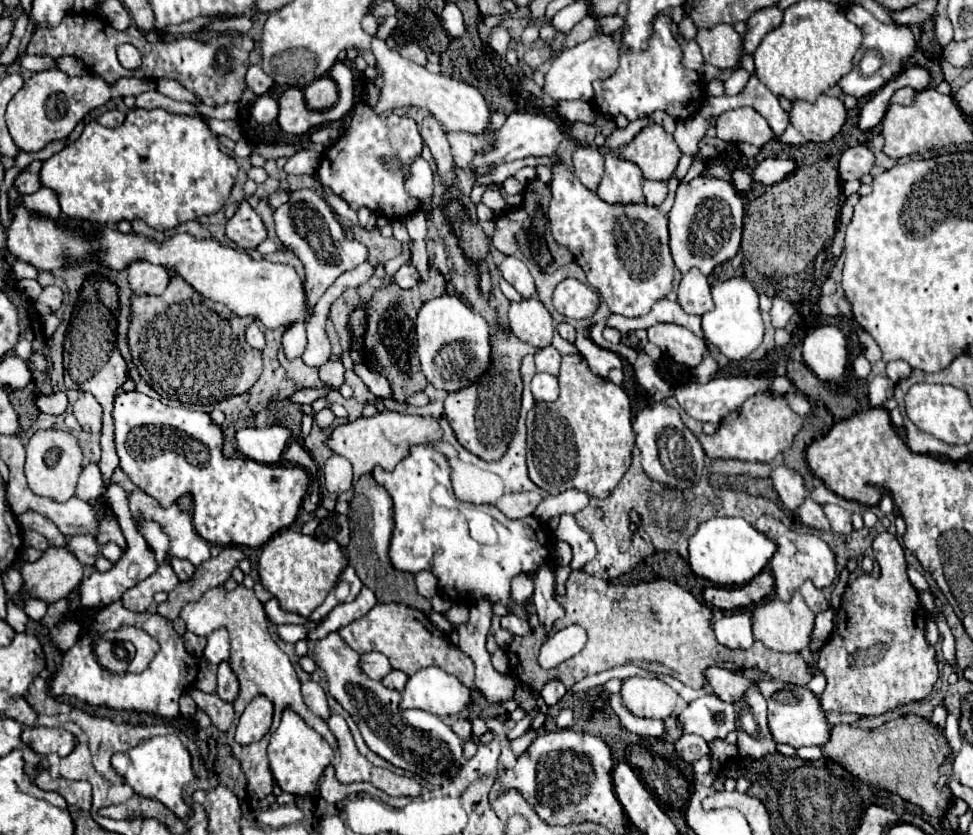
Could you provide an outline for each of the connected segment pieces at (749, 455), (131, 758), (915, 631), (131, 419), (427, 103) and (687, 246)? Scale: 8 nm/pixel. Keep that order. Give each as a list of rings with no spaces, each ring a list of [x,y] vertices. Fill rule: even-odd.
[[[758,393],[758,395],[752,395],[750,399],[746,399],[744,405],[738,409],[738,413],[726,415],[714,435],[700,435],[698,439],[700,439],[704,451],[710,459],[742,459],[742,461],[766,461],[766,463],[770,463],[778,453],[786,451],[792,445],[792,439],[800,431],[800,427],[802,427],[802,417],[796,415],[788,407],[786,397],[776,397],[772,393]]]
[[[176,735],[150,737],[150,739],[142,741],[140,745],[132,747],[132,749],[128,749],[124,753],[116,753],[112,757],[112,767],[142,797],[162,801],[180,819],[186,819],[190,815],[190,807],[182,799],[182,789],[184,789],[186,783],[190,783],[194,779],[194,773],[192,773],[192,765],[190,765],[190,753]]]
[[[884,531],[874,539],[872,548],[876,554],[876,561],[880,565],[880,577],[872,579],[872,577],[864,575],[846,587],[846,591],[842,595],[844,615],[838,619],[838,625],[836,625],[832,637],[826,641],[824,649],[820,651],[818,669],[828,679],[828,687],[820,695],[820,705],[826,713],[840,711],[840,713],[858,713],[858,715],[866,715],[866,717],[880,715],[898,705],[906,705],[906,703],[924,699],[932,691],[932,687],[938,679],[936,651],[924,637],[926,609],[920,603],[918,591],[908,581],[902,545],[898,543],[898,539],[892,533]]]
[[[138,391],[120,393],[114,401],[114,441],[120,457],[120,469],[130,477],[138,489],[170,507],[180,495],[190,493],[194,499],[194,527],[214,545],[246,545],[262,547],[278,531],[286,529],[298,515],[300,503],[308,489],[308,475],[294,465],[264,465],[252,459],[226,459],[222,455],[222,429],[212,423],[208,413],[190,411],[180,405],[170,407]]]
[[[374,35],[374,39],[372,39],[372,53],[384,75],[382,95],[374,107],[376,113],[394,111],[396,107],[416,105],[416,107],[428,109],[440,121],[444,131],[462,131],[462,133],[470,133],[470,135],[488,133],[490,137],[496,133],[496,129],[492,129],[492,125],[490,125],[490,109],[476,87],[456,81],[452,77],[442,77],[442,75],[430,73],[426,67],[420,67],[420,65],[412,63],[410,59],[404,59],[396,49],[390,49],[386,45],[386,41],[380,39],[378,35]]]
[[[694,177],[688,183],[682,181],[676,191],[674,207],[668,213],[670,251],[680,273],[686,273],[690,267],[698,267],[704,275],[710,275],[716,265],[732,259],[740,249],[742,217],[744,217],[744,199],[742,195],[736,193],[730,181],[714,177]],[[702,203],[722,203],[722,223],[716,223],[712,211],[704,213]]]

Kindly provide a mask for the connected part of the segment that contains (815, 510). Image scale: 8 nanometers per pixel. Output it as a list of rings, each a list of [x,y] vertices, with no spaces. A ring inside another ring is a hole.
[[[806,497],[804,503],[796,509],[796,515],[798,515],[798,519],[800,519],[804,525],[808,525],[808,527],[830,531],[830,523],[828,523],[822,507],[820,507],[816,501],[812,501],[810,497]]]

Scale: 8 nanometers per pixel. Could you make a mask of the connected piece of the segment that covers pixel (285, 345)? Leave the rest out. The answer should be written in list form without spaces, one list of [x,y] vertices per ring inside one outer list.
[[[308,317],[304,321],[298,321],[298,323],[292,323],[286,333],[282,335],[282,351],[286,355],[288,361],[296,359],[296,357],[302,357],[304,349],[306,349],[306,323],[308,323]]]

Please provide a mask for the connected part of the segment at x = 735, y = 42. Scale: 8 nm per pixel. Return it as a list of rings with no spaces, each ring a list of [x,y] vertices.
[[[718,23],[716,27],[698,27],[696,43],[702,49],[704,61],[720,69],[738,67],[742,57],[742,37],[728,23]]]

